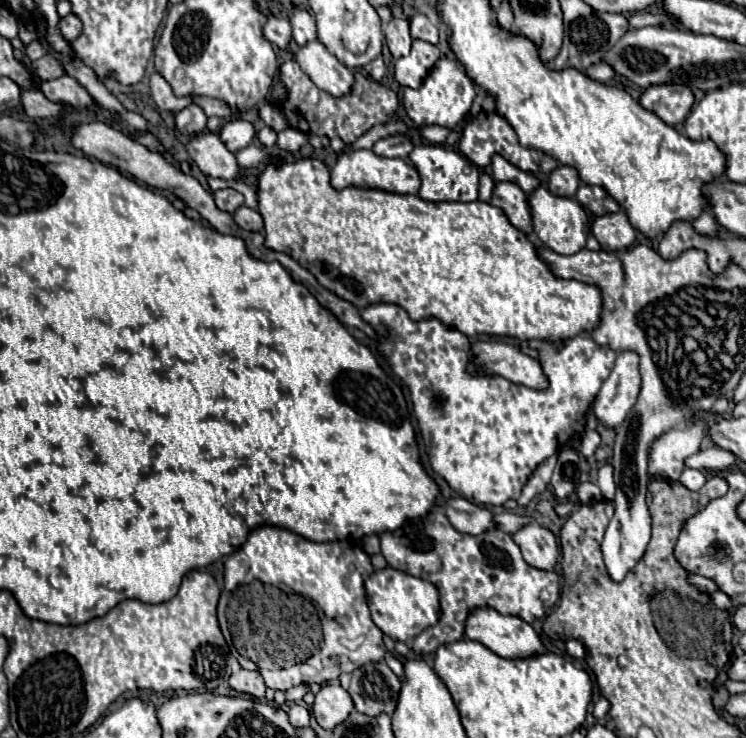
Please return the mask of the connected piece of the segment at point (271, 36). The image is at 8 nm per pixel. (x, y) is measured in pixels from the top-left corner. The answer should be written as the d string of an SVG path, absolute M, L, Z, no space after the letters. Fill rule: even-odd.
M269 15L269 21L263 25L263 35L267 41L271 41L283 49L291 41L291 25L287 19Z

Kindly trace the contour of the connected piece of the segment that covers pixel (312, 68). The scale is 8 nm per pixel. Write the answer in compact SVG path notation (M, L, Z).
M315 39L307 45L297 47L293 57L319 89L335 97L341 97L349 91L353 83L353 73L345 65L341 65L321 41Z

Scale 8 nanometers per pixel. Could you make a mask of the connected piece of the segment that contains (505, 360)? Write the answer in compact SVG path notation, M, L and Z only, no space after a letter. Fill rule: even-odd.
M477 341L471 345L471 353L477 357L477 365L487 373L501 375L531 389L547 389L543 365L513 345L499 341Z

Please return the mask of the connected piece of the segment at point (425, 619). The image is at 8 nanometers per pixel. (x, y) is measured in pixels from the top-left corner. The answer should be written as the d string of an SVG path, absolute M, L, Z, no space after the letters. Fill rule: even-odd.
M391 567L383 571L375 571L365 581L365 591L375 625L393 641L415 639L419 633L423 633L423 629L427 629L427 625L435 625L435 621L439 621L441 617L439 591L435 589L435 585L419 577L411 577L403 571Z

